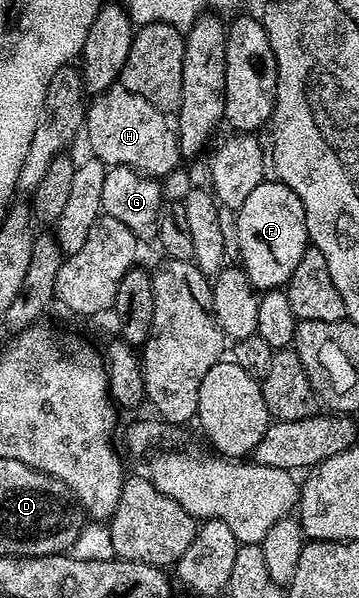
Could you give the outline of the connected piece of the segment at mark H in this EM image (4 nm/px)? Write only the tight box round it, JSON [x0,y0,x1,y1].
[84,84,180,180]

